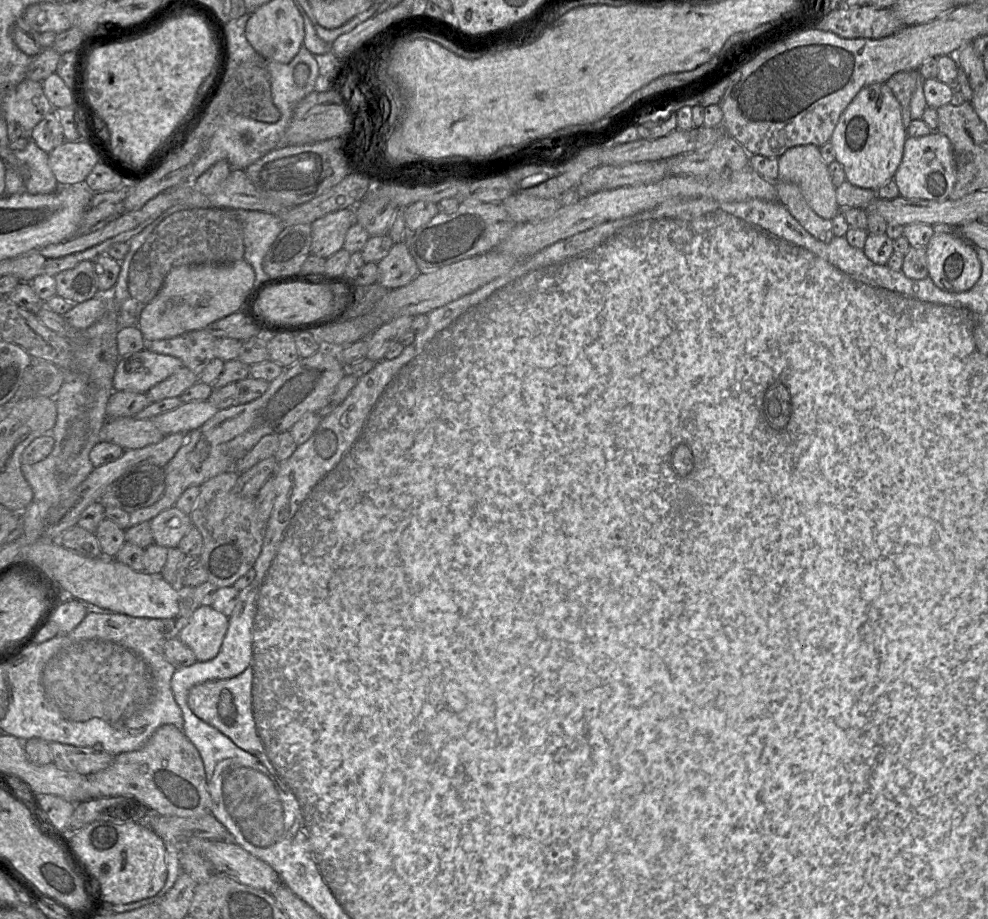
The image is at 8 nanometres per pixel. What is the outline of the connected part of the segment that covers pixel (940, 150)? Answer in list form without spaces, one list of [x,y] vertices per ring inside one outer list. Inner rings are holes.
[[[938,131],[919,137],[907,137],[904,144],[904,152],[893,180],[899,189],[899,196],[905,199],[925,199],[944,201],[948,199],[956,182],[955,160],[950,140]]]

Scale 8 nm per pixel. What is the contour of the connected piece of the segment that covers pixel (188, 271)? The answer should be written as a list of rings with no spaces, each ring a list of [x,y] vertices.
[[[244,259],[230,264],[175,267],[166,276],[157,295],[143,308],[137,326],[146,342],[202,330],[211,323],[238,312],[245,294],[254,283],[254,270]]]

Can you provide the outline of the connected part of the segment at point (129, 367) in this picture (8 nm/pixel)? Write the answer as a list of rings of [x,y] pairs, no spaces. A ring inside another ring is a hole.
[[[146,348],[119,358],[113,376],[114,391],[147,393],[183,366],[180,359]]]

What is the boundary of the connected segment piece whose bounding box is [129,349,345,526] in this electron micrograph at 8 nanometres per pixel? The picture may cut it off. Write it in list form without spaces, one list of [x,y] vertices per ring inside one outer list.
[[[320,349],[310,357],[300,357],[291,366],[283,368],[280,376],[269,383],[261,397],[246,404],[218,410],[201,427],[190,432],[185,443],[164,467],[163,495],[153,505],[129,513],[130,526],[150,521],[161,511],[174,506],[188,487],[200,486],[206,480],[233,469],[262,437],[289,431],[305,413],[317,413],[326,406],[336,386],[345,376],[345,368],[339,362],[336,352]]]

